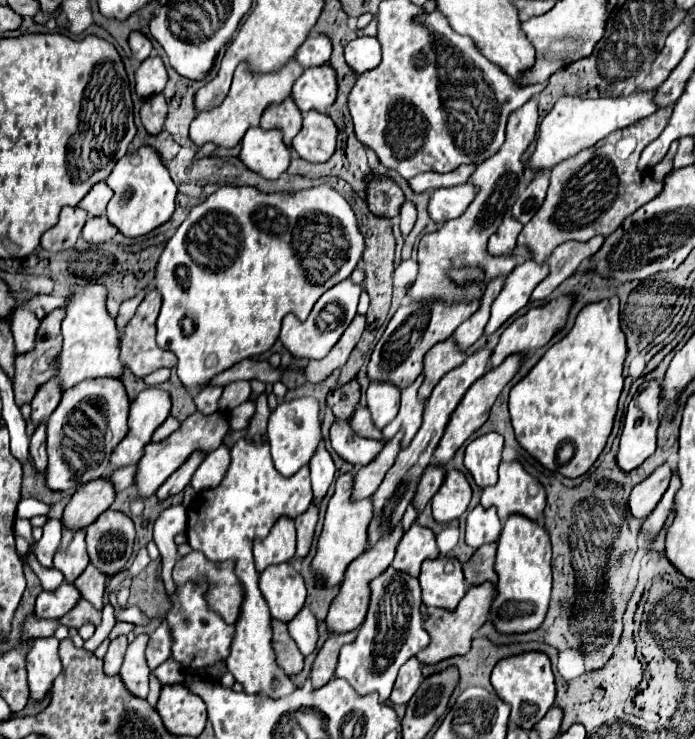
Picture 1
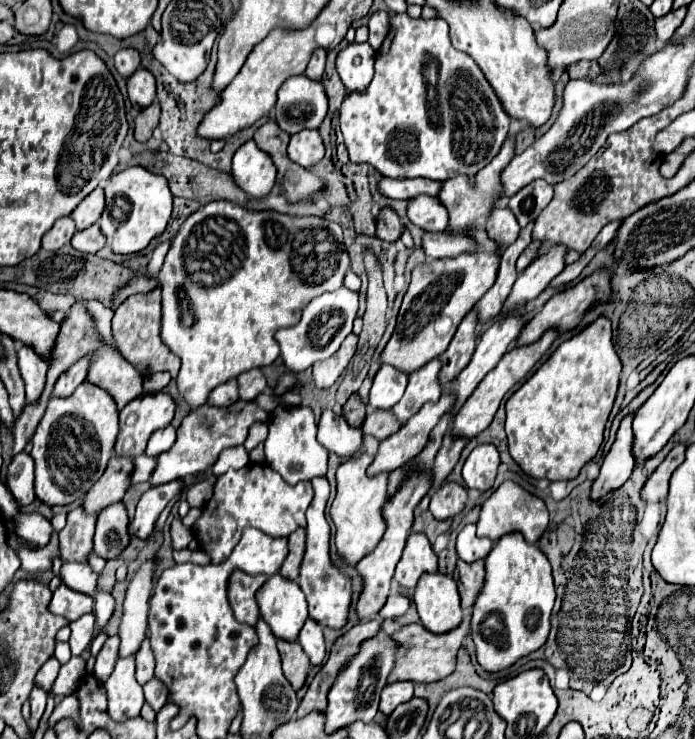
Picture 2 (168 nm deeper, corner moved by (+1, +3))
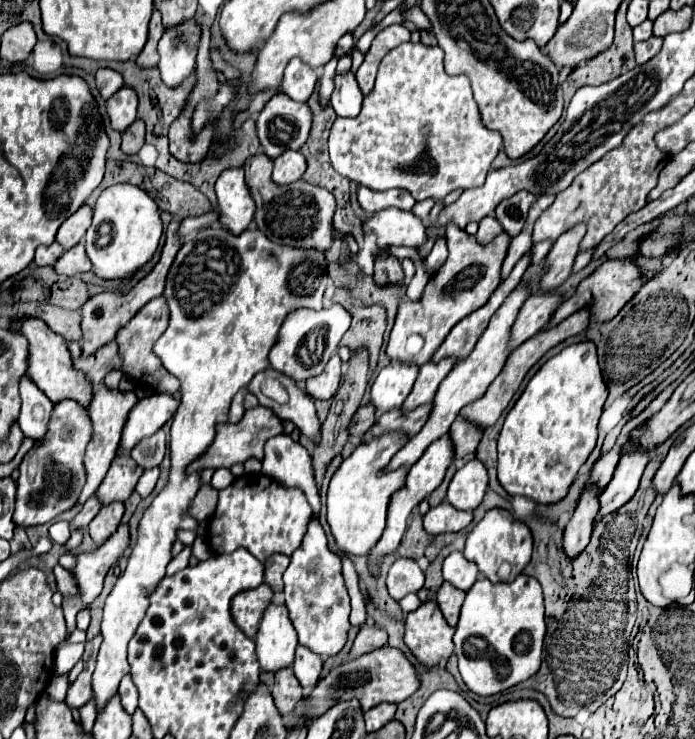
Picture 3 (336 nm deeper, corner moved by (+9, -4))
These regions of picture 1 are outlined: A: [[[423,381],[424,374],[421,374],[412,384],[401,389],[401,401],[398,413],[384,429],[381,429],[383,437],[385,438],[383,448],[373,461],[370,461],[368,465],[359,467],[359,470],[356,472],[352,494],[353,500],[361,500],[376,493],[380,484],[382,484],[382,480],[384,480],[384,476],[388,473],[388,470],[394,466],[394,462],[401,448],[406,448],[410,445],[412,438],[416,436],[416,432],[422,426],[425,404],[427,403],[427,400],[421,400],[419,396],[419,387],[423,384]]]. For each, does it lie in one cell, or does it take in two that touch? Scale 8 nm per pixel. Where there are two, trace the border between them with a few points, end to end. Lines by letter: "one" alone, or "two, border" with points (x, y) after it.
A: two, border (385, 440), (401, 429), (403, 431), (401, 447)

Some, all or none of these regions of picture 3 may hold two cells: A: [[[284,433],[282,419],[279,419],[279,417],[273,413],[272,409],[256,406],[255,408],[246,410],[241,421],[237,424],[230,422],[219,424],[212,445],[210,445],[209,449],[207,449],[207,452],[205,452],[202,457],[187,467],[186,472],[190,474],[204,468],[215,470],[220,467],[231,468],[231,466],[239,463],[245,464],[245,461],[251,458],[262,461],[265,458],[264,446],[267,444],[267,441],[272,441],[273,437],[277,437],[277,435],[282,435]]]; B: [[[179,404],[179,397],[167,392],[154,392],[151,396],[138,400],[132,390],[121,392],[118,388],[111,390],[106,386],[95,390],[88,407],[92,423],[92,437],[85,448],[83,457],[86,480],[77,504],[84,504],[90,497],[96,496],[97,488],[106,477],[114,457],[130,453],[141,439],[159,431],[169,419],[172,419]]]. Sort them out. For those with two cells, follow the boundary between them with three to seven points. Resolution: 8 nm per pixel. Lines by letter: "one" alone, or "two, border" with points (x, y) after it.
A: one
B: two, border (138, 400), (130, 409), (122, 426), (117, 449), (119, 454)

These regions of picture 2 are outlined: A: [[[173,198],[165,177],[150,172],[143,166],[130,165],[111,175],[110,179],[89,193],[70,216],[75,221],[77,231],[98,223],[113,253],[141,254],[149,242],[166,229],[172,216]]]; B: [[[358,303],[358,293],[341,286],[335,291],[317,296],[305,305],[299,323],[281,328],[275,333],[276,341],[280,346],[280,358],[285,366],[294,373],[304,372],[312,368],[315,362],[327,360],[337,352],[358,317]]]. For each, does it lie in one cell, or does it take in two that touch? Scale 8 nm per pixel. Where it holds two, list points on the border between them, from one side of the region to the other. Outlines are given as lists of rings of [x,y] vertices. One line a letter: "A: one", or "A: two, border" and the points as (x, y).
A: two, border (103, 184), (105, 205), (98, 222)
B: one

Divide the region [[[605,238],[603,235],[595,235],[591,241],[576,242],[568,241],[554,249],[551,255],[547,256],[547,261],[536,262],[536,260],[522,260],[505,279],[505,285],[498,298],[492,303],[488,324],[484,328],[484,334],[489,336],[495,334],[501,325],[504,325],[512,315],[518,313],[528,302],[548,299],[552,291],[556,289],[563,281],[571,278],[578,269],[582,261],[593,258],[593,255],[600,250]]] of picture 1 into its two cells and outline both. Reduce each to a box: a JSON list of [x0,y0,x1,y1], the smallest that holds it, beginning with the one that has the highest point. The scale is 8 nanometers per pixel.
[[531,235,605,302],[484,260,549,334]]

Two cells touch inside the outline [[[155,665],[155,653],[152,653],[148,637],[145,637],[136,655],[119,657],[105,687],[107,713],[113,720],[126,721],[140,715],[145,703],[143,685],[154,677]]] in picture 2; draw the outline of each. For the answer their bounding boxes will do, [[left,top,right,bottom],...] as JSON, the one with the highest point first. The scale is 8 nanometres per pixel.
[[136,637,155,685],[106,655,144,721]]

